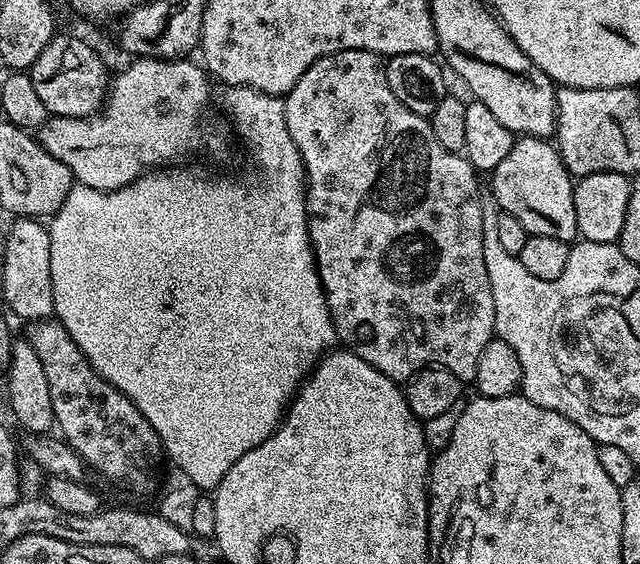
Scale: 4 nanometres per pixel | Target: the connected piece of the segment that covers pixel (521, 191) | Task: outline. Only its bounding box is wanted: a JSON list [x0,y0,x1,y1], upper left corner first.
[492,136,578,242]

